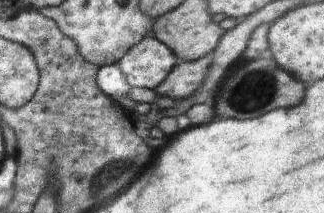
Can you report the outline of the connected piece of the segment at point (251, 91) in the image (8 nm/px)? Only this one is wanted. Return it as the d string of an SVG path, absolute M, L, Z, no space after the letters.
M245 57L219 82L210 104L223 118L245 120L263 116L273 108L297 106L299 102L303 102L303 96L305 96L305 84L283 70L273 57L269 59Z

